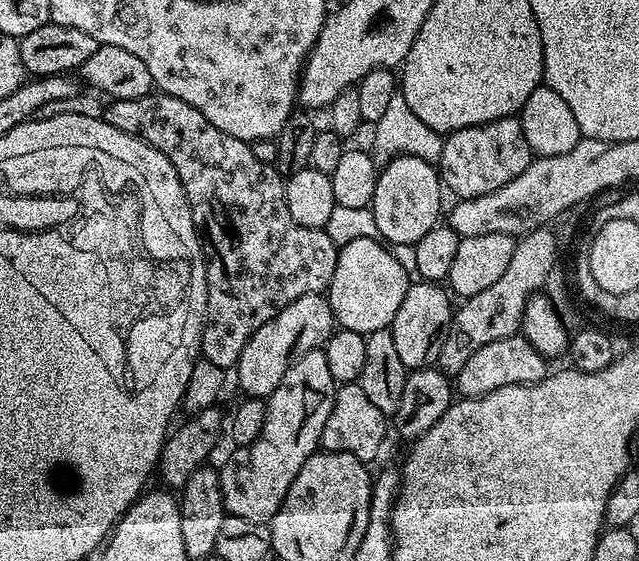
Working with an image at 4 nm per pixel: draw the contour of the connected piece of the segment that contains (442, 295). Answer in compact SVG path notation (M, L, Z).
M424 281L410 282L391 326L399 361L403 361L406 369L431 367L436 364L439 349L443 349L449 325L453 321L455 307L454 304L449 304L449 299L451 300L450 292L444 286Z

